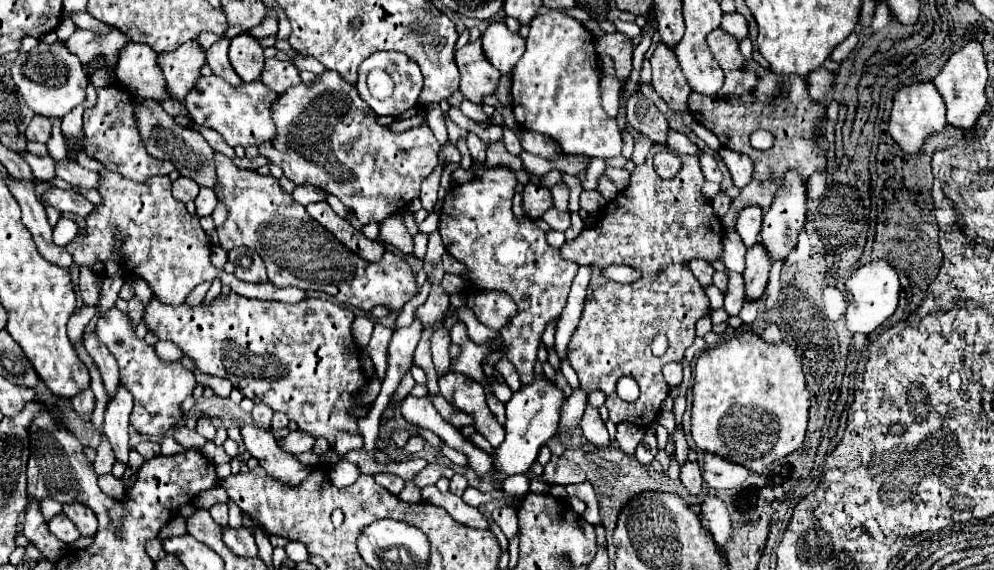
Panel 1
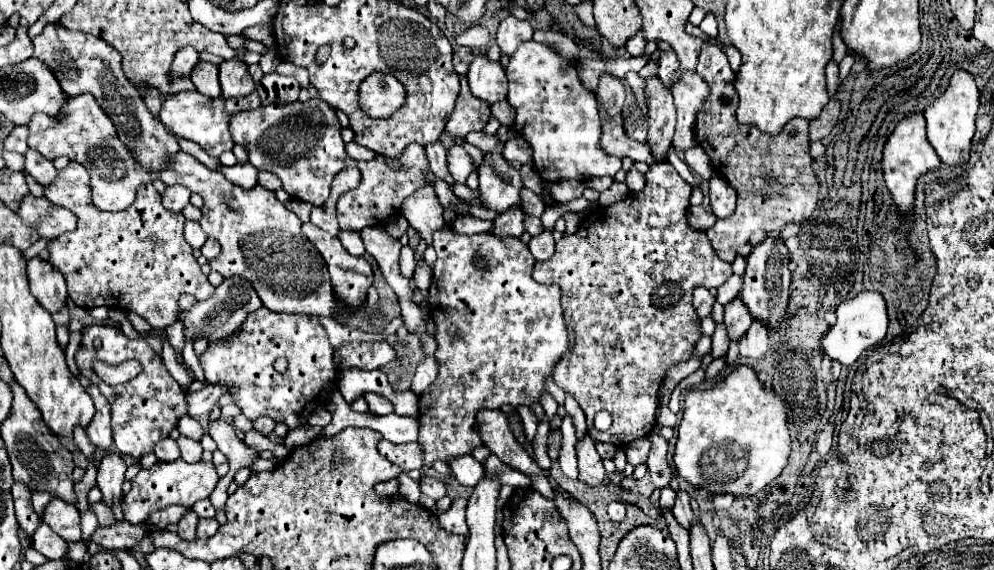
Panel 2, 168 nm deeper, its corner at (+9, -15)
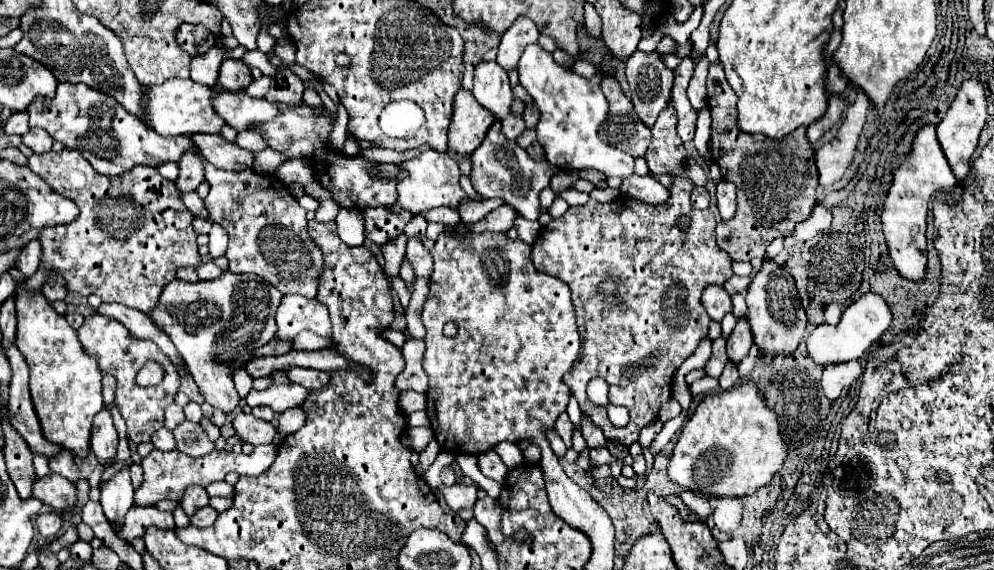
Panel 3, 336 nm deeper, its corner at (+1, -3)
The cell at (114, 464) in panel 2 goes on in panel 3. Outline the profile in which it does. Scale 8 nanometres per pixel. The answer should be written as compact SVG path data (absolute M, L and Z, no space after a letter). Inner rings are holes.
M121 470L117 472L109 482L105 482L101 486L101 506L103 506L103 514L109 520L111 526L123 528L125 522L125 514L129 512L129 508L133 506L133 486L131 486L131 478L129 478L129 470Z

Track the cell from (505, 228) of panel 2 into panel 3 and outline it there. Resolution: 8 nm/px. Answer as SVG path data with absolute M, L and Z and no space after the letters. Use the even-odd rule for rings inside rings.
M507 204L491 210L485 218L479 222L471 224L471 232L481 234L481 232L507 232L513 226L513 220L517 218L517 212L509 208Z

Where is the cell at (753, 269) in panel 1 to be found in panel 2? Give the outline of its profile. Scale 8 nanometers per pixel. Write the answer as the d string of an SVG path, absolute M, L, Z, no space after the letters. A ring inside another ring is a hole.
M733 298L725 306L725 326L731 340L739 340L751 326L753 316L749 316L749 310L741 304L741 298Z

